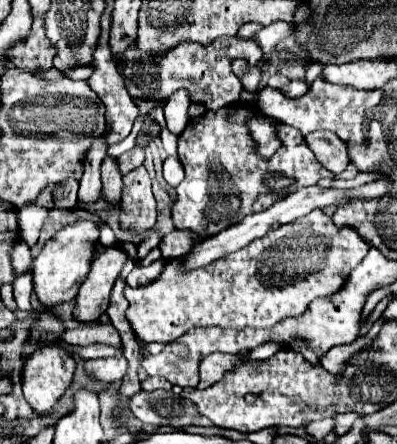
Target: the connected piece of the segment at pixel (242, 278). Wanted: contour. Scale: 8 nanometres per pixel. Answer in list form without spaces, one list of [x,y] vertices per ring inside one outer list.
[[[321,209],[313,211],[309,217],[317,217],[317,229],[315,221],[309,219],[309,223],[287,223],[277,229],[277,247],[271,247],[271,261],[265,265],[261,259],[263,253],[257,257],[249,255],[247,249],[239,249],[223,259],[215,259],[207,267],[201,269],[183,269],[183,259],[171,259],[165,263],[165,269],[159,279],[155,279],[149,285],[143,287],[125,287],[125,297],[129,301],[127,317],[129,323],[137,335],[139,341],[151,343],[171,343],[179,339],[183,333],[187,333],[193,327],[233,327],[233,329],[243,329],[243,327],[273,327],[277,321],[285,317],[301,317],[309,303],[317,297],[327,297],[337,293],[345,277],[355,269],[365,255],[369,253],[371,245],[357,233],[353,227],[337,227],[329,215],[325,215]]]

